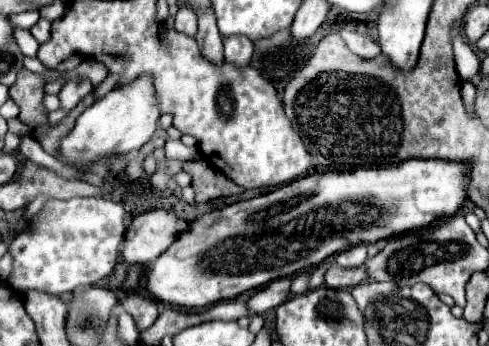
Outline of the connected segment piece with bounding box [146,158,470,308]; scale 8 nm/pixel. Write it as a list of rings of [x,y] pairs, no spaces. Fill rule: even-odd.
[[[412,158],[392,168],[356,168],[350,172],[310,174],[258,198],[210,210],[196,218],[188,230],[180,232],[174,244],[146,268],[146,290],[158,302],[182,308],[204,308],[220,300],[232,300],[246,290],[312,268],[350,246],[426,228],[436,220],[452,216],[466,198],[464,184],[468,172],[470,170],[464,164]]]

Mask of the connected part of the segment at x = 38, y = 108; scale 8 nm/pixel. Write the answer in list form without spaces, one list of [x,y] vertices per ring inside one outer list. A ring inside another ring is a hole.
[[[22,68],[18,74],[18,80],[10,86],[10,98],[18,104],[20,108],[20,120],[32,126],[38,126],[46,122],[46,110],[42,106],[42,96],[44,96],[44,80]]]

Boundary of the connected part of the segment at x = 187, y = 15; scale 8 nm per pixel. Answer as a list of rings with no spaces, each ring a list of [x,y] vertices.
[[[180,8],[178,14],[176,14],[176,20],[174,20],[174,28],[178,32],[184,32],[188,36],[194,36],[196,34],[196,14],[190,10],[190,8]]]

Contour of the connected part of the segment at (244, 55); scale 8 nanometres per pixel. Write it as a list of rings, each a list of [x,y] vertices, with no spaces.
[[[228,36],[224,38],[224,58],[236,66],[248,66],[254,52],[252,40],[246,36]]]

